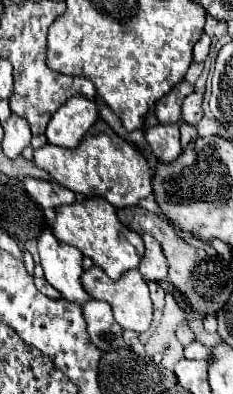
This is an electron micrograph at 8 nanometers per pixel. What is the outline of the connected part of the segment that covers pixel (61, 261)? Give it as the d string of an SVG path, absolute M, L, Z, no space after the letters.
M49 226L39 238L39 258L45 270L45 280L53 288L57 288L65 296L65 300L77 304L85 304L91 300L81 286L83 254L77 248L57 240Z

